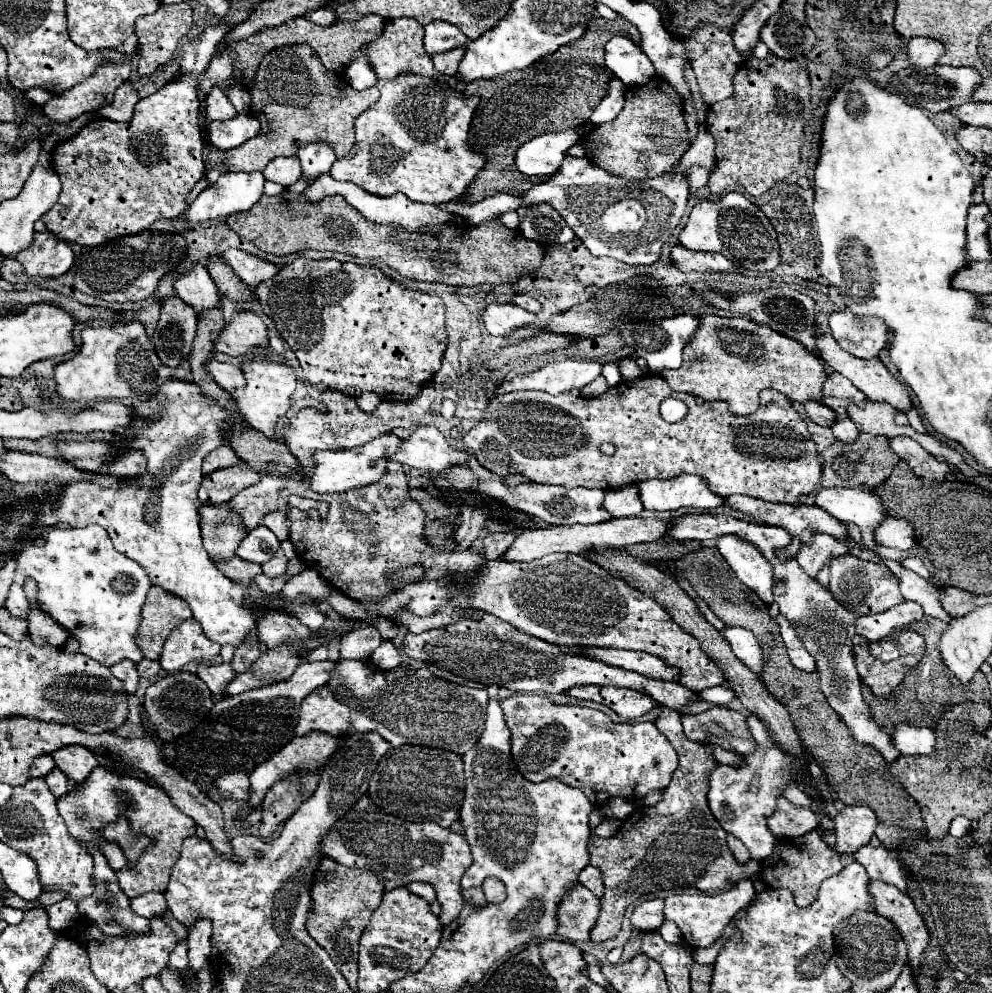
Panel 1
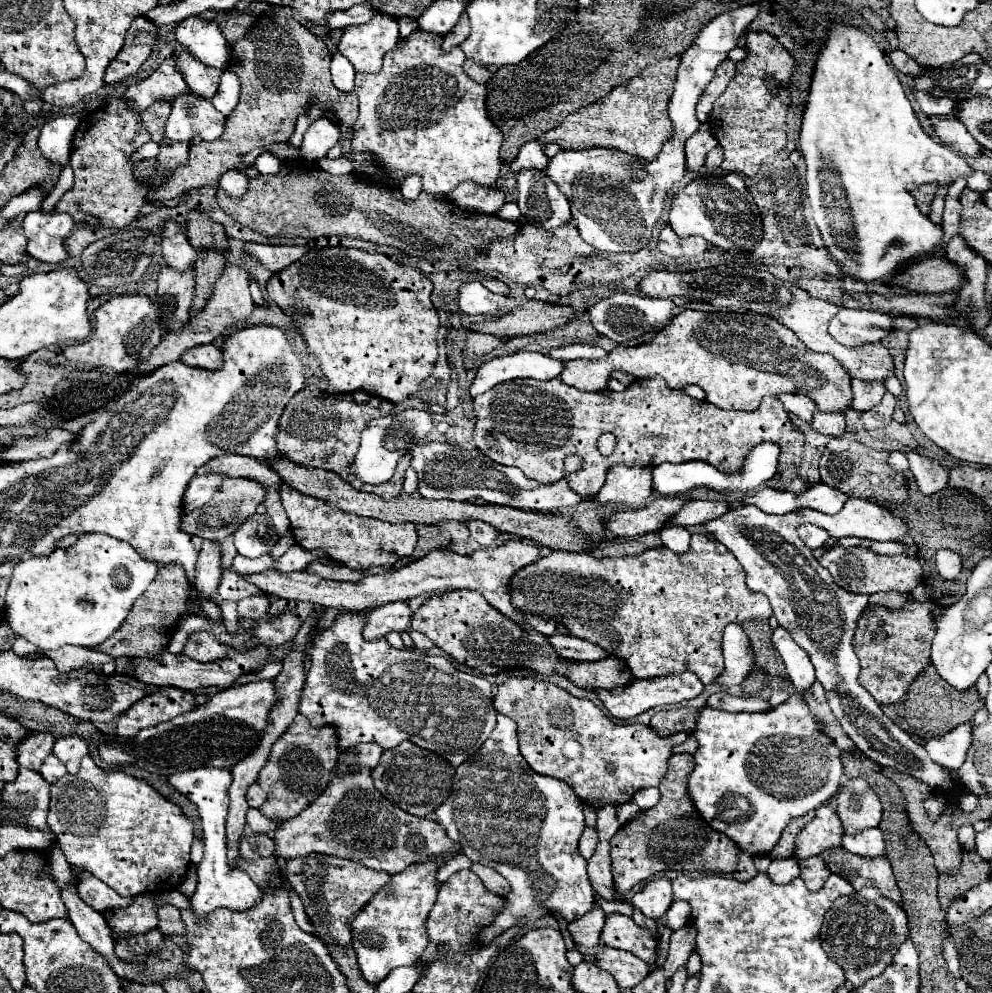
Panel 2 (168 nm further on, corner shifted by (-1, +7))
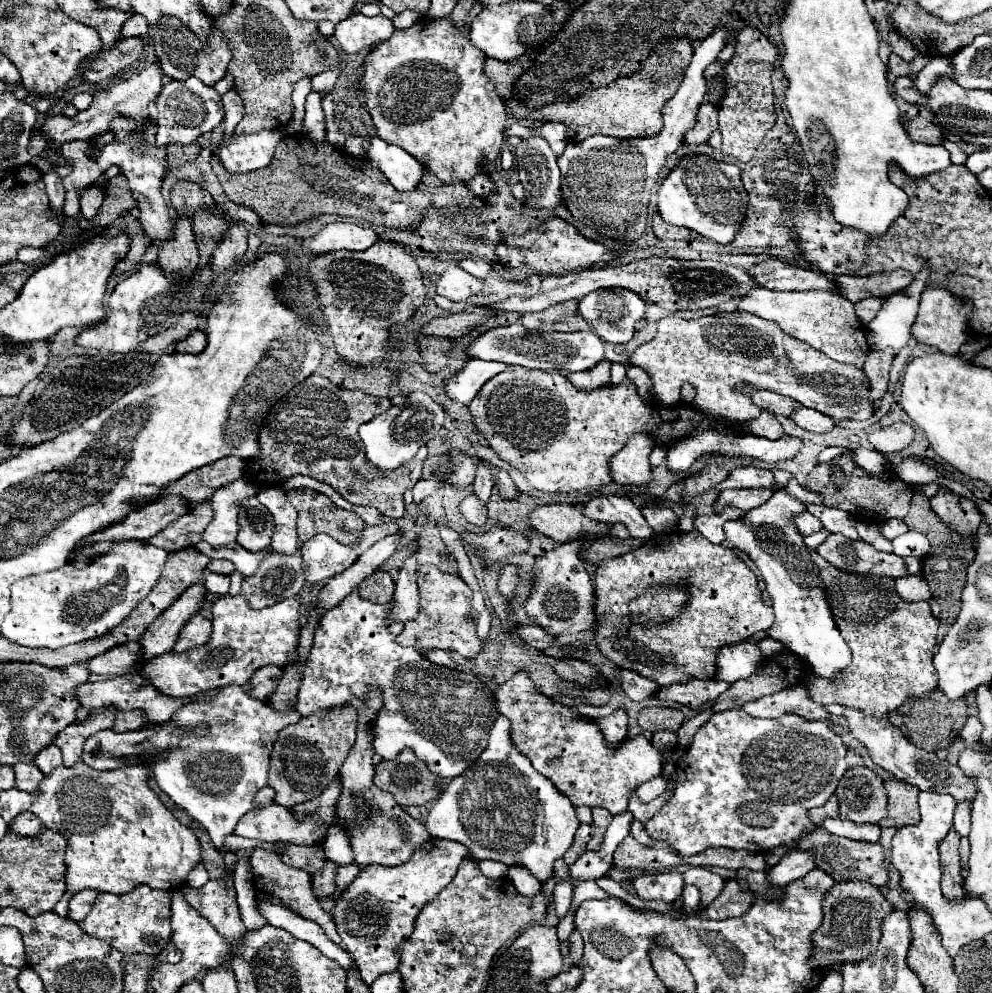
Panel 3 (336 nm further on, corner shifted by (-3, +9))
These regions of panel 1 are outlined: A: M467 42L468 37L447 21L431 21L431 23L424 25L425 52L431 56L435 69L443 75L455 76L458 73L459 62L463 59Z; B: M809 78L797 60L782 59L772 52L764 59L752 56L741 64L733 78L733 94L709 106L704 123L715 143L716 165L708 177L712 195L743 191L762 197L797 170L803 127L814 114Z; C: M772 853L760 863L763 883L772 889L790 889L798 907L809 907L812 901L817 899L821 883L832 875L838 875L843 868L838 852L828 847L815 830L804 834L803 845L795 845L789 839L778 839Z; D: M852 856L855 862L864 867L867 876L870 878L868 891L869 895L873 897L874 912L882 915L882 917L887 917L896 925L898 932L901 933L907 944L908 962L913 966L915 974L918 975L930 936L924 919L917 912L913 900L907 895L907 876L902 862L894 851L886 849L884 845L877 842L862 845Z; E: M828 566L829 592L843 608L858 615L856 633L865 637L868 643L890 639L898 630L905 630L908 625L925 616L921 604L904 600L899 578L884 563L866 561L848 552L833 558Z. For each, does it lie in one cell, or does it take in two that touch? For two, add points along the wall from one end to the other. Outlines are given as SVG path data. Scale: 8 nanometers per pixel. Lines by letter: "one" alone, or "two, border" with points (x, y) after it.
A: two, border (465, 46), (459, 44), (449, 51), (439, 52), (431, 56)
B: one
C: one
D: two, border (870, 880), (882, 880), (894, 884), (906, 894)
E: two, border (904, 602), (895, 604), (891, 608), (880, 612), (858, 616)

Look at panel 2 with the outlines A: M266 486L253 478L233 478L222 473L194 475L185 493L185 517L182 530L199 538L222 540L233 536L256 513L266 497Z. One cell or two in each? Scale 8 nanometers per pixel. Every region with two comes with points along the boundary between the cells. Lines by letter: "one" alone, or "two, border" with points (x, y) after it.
A: two, border (228, 476), (209, 500), (187, 513)

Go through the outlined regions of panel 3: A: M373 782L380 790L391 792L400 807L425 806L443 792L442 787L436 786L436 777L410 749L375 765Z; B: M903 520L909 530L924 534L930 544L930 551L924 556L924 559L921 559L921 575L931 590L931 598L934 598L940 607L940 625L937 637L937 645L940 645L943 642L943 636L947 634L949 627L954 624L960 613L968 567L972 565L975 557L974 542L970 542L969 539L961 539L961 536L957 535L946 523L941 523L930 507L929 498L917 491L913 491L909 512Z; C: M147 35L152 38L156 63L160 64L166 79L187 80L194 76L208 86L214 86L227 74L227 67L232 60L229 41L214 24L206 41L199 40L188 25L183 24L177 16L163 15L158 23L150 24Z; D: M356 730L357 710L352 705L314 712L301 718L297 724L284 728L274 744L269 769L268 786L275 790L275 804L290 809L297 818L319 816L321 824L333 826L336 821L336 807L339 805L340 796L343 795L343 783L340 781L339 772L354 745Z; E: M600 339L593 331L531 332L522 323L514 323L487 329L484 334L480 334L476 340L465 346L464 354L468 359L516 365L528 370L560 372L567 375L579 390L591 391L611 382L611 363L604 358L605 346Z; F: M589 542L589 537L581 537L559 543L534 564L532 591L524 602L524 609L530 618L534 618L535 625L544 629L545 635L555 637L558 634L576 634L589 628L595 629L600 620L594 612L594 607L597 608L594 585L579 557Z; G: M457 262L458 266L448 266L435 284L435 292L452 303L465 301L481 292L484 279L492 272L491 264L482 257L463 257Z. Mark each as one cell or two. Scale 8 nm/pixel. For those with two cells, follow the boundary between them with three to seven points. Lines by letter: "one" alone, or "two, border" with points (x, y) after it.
A: one
B: one
C: one
D: two, border (338, 775), (317, 796), (296, 803), (289, 808)
E: two, border (605, 359), (587, 369), (566, 374)
F: one
G: two, border (458, 265), (471, 273), (483, 280)

